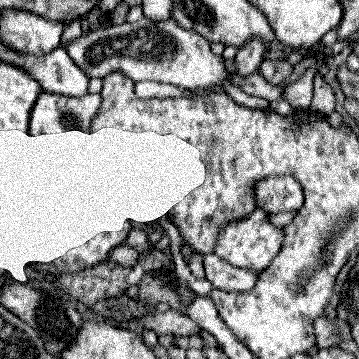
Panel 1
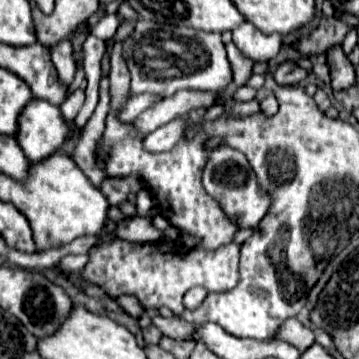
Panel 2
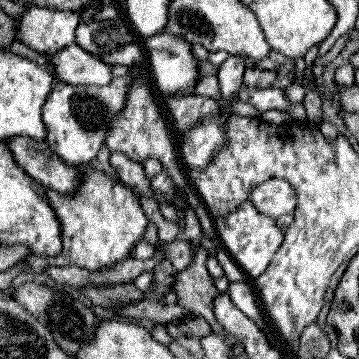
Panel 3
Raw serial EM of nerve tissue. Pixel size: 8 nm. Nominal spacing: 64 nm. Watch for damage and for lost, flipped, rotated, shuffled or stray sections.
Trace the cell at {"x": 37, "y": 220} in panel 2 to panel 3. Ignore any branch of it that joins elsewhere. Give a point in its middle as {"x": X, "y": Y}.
{"x": 102, "y": 224}

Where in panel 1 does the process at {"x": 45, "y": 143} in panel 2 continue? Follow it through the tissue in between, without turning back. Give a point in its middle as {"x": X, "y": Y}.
{"x": 59, "y": 127}

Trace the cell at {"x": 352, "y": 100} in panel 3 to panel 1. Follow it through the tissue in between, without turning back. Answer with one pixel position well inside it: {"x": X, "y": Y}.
{"x": 356, "y": 86}

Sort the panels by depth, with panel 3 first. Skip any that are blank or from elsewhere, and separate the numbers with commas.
3, 1, 2

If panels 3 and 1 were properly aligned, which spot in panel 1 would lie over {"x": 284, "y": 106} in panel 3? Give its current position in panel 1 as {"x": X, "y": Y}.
{"x": 295, "y": 100}

